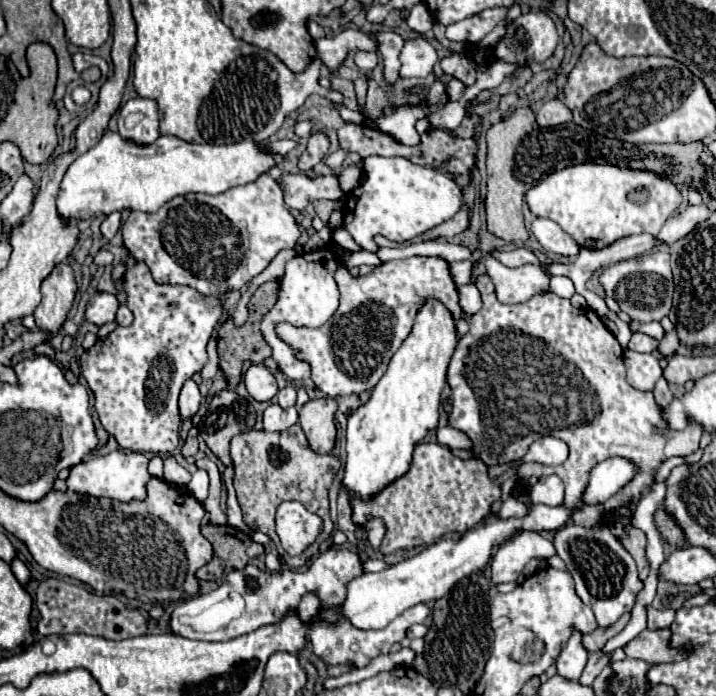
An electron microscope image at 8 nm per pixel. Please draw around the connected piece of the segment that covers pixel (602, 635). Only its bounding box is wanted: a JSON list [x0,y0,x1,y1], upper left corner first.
[584,613,630,653]

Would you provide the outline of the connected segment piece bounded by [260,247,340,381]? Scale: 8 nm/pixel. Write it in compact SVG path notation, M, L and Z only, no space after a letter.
M322 247L310 253L300 253L296 257L292 257L286 263L286 273L280 279L280 287L278 287L278 299L274 303L274 307L264 313L262 321L260 321L260 333L264 337L264 341L270 345L272 349L272 359L278 363L280 371L288 377L288 379L308 379L310 377L310 369L306 363L300 363L294 359L292 351L282 351L282 341L276 339L276 333L272 331L272 327L280 321L288 321L296 327L312 327L318 329L322 327L338 309L338 287L334 281L334 271L338 269L338 255L334 251L330 251L330 247Z

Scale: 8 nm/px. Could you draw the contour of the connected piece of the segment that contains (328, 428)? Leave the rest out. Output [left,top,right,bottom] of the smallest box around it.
[300,399,338,453]

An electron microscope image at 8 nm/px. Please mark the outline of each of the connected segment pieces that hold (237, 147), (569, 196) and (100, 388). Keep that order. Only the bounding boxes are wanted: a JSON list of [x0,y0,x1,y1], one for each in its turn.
[[56,131,282,219],[524,163,682,249],[80,261,224,455]]

